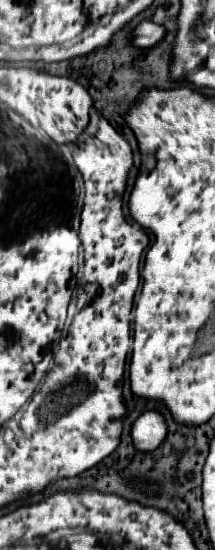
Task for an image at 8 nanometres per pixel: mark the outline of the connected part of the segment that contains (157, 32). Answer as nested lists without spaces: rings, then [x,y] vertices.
[[[143,21],[143,23],[139,23],[139,27],[135,29],[133,35],[135,35],[135,39],[133,39],[135,45],[139,45],[139,47],[153,47],[161,39],[165,39],[167,27],[159,25],[159,23],[153,23],[153,21]]]

